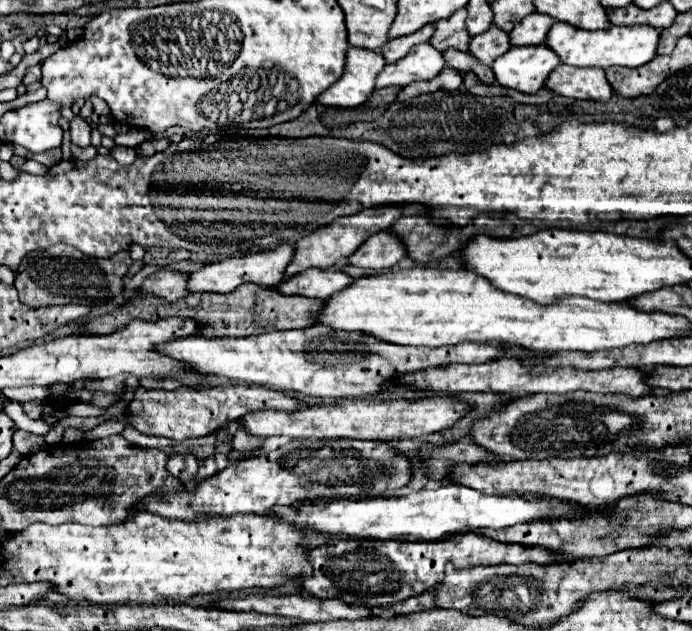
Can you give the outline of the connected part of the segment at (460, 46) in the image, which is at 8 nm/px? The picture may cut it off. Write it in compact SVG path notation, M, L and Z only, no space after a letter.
M462 8L456 14L452 14L450 18L446 18L444 22L436 22L436 32L428 42L440 52L444 52L446 48L456 48L460 52L468 52L470 34L466 30L464 20L466 20L466 10Z

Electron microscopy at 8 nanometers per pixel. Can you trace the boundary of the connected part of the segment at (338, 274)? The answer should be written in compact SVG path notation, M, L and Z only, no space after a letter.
M308 268L294 278L288 278L278 286L282 294L300 294L308 298L322 298L328 300L332 294L348 288L354 280L342 270L320 270Z

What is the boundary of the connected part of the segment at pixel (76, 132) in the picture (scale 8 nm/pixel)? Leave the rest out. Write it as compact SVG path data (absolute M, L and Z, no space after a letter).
M74 116L74 120L70 120L70 136L76 146L90 146L90 126L82 116Z

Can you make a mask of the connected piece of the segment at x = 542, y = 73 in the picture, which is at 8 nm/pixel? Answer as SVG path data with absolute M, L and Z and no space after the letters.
M520 46L510 48L504 56L496 58L490 66L496 82L504 88L512 88L524 94L534 94L544 88L548 74L560 64L560 58L548 50L548 46Z

